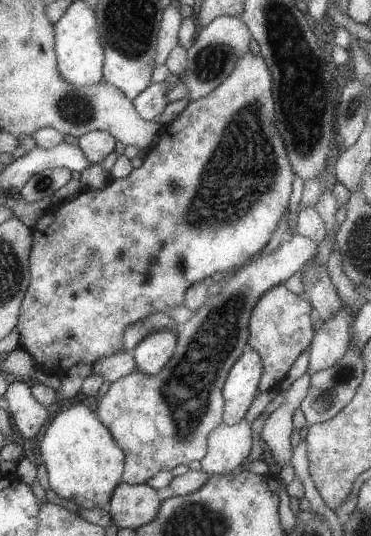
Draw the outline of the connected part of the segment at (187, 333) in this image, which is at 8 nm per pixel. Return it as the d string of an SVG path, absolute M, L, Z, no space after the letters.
M293 234L291 239L279 245L273 253L255 258L255 261L248 262L233 275L225 277L221 283L220 293L207 296L205 303L193 312L189 321L178 326L174 355L157 376L148 376L133 369L127 375L110 383L108 391L97 398L94 413L110 430L111 437L115 436L119 449L125 454L121 483L145 484L158 471L166 472L179 463L188 465L193 460L200 461L206 455L208 436L222 423L224 412L222 385L231 367L237 363L239 356L247 347L250 313L255 302L267 289L283 283L307 264L316 255L317 244L308 237Z

